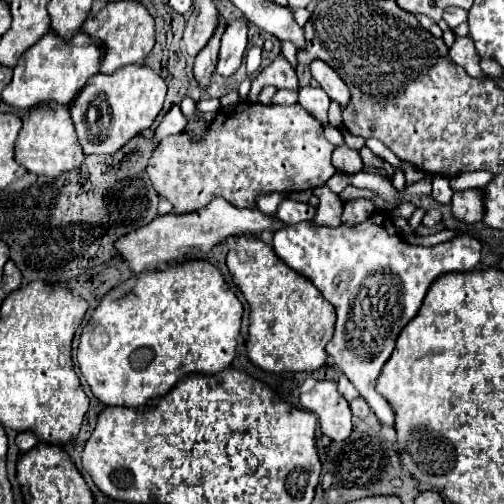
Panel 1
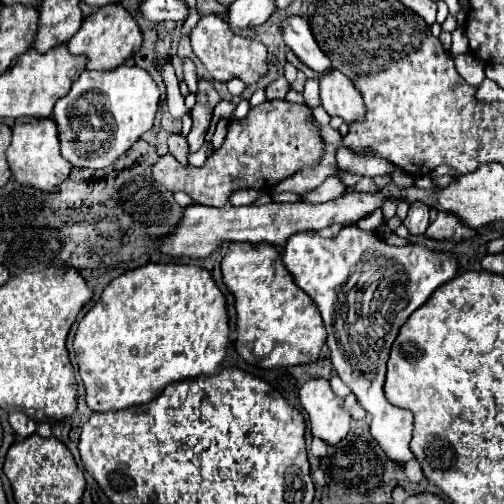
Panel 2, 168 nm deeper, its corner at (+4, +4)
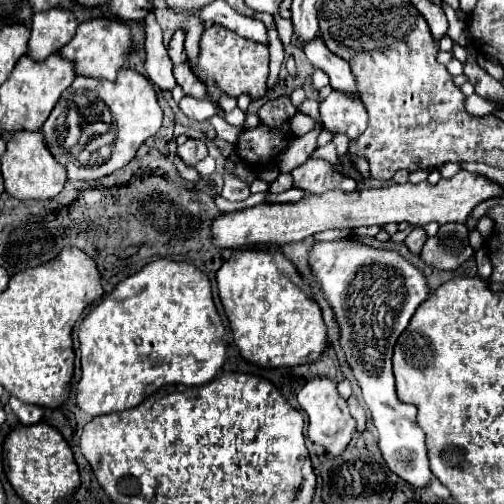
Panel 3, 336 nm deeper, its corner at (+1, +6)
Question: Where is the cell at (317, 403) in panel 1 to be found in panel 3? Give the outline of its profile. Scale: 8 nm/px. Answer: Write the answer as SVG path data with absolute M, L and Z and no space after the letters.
M311 378L301 388L301 392L297 394L297 402L299 402L301 410L305 410L305 414L309 418L307 434L311 438L311 442L321 444L333 456L341 454L347 448L347 444L349 444L349 440L351 440L353 432L355 432L355 420L349 414L345 398L341 398L339 392L337 392L337 382L329 380L329 378Z

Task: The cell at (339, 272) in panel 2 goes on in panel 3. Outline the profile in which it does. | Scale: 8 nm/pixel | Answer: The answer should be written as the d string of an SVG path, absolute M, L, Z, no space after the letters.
M359 240L315 242L309 252L309 268L339 326L339 344L363 390L373 424L379 434L379 450L395 474L413 486L425 486L433 476L427 462L423 430L419 430L415 406L399 402L391 370L393 346L407 328L417 306L427 300L427 276L401 254L375 248Z

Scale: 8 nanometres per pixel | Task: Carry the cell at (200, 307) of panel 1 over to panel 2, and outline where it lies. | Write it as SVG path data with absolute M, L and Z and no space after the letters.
M146 264L128 270L104 288L100 300L78 322L74 350L86 388L86 404L94 412L130 408L154 400L172 382L210 376L226 354L226 342L226 302L208 270L190 264Z

